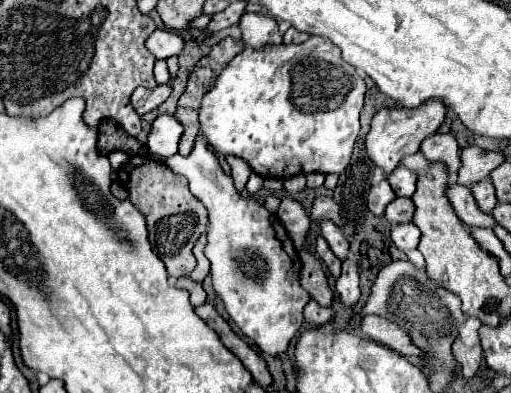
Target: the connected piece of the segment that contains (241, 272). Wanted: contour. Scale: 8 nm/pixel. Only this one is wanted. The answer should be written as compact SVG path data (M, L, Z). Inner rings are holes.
M203 133L197 135L187 157L173 155L165 165L187 177L191 193L209 211L205 255L211 261L213 289L225 303L229 317L263 353L285 353L303 325L303 307L311 297L299 283L301 261L289 233L281 227L281 221L279 233L273 229L275 215L267 211L263 201L235 189L233 179L223 173L219 159L209 149L209 141Z

